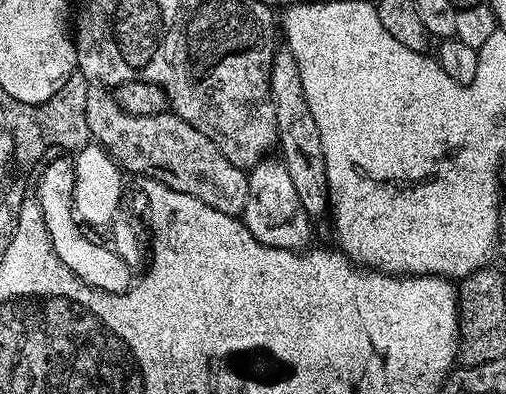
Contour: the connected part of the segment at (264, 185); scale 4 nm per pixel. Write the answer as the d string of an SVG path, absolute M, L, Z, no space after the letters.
M265 157L261 163L247 172L247 176L246 209L242 216L246 229L250 229L250 233L258 237L258 241L262 241L262 245L287 251L307 248L307 243L312 239L313 220L302 205L284 162L276 157Z

